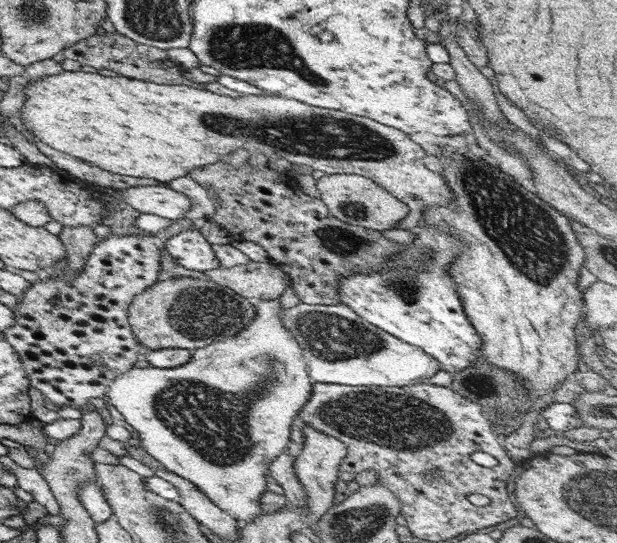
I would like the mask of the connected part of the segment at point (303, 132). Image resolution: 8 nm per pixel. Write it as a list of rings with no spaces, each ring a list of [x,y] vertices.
[[[67,70],[39,81],[30,80],[23,87],[23,94],[25,101],[19,112],[26,128],[23,131],[25,134],[33,133],[41,144],[53,150],[121,176],[148,178],[163,184],[185,176],[195,168],[221,162],[242,148],[250,156],[262,154],[270,163],[275,158],[283,158],[291,165],[309,166],[325,175],[359,175],[368,178],[407,205],[408,214],[399,224],[402,229],[416,228],[421,222],[424,208],[454,201],[454,195],[448,189],[443,175],[425,168],[425,149],[411,141],[411,137],[404,132],[363,116],[317,108],[272,95],[228,98],[184,85],[154,84],[120,75],[105,78],[97,73]]]

